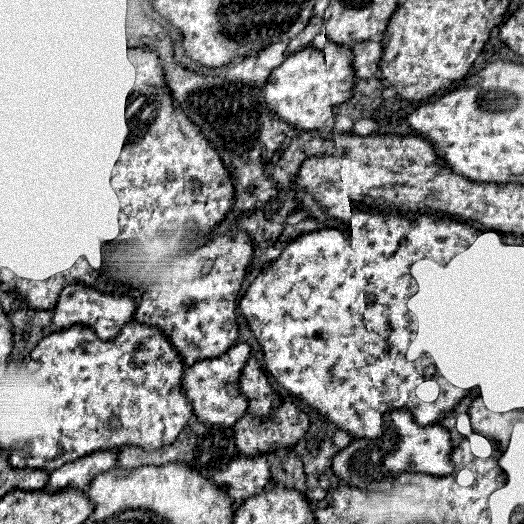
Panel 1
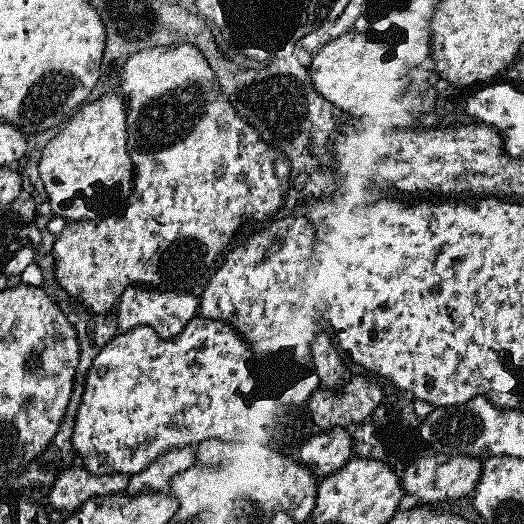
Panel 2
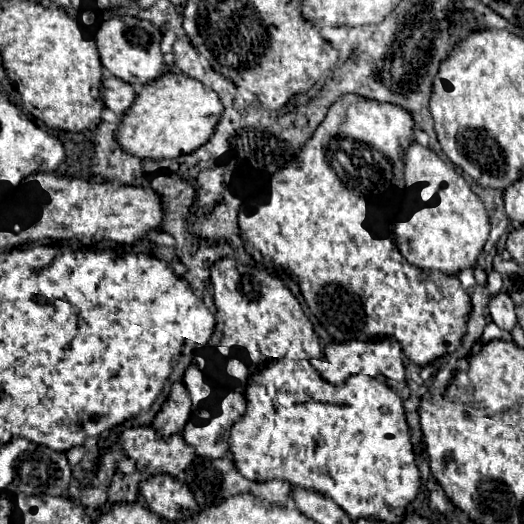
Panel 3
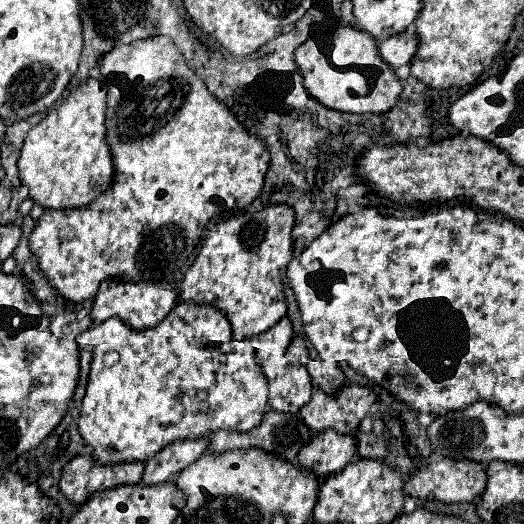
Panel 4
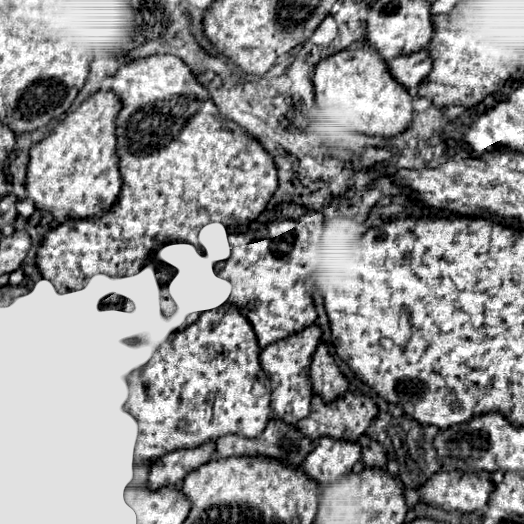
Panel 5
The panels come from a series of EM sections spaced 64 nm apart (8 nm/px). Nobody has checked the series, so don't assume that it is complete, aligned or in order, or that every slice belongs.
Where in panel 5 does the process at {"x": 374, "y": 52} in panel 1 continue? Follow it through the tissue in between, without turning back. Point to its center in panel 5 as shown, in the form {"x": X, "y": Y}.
{"x": 408, "y": 71}

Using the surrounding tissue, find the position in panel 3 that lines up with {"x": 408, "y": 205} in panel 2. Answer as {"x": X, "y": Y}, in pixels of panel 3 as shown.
{"x": 125, "y": 258}

